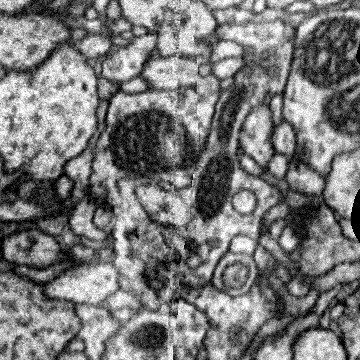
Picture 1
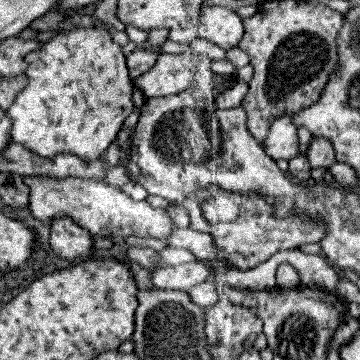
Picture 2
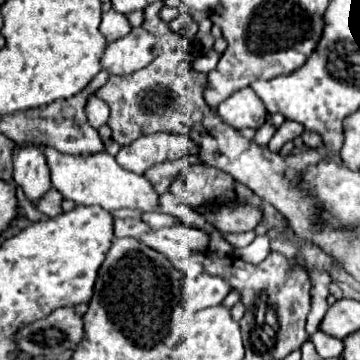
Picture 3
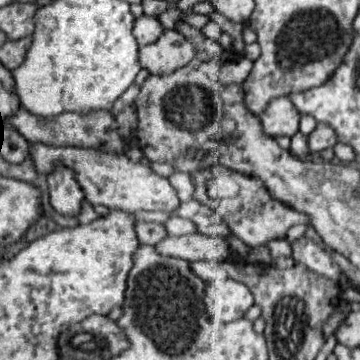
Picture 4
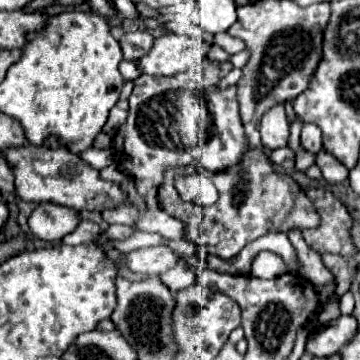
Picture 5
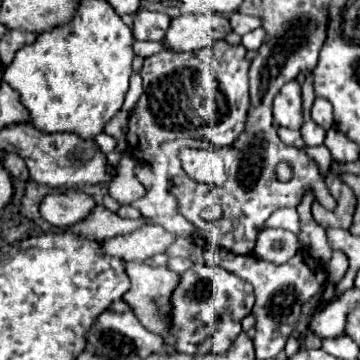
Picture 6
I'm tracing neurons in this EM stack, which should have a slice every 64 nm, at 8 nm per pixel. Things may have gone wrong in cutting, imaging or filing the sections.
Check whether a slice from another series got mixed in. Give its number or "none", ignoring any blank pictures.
none

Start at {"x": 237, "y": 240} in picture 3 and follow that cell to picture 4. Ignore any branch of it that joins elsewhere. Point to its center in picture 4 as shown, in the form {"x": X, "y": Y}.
{"x": 278, "y": 248}

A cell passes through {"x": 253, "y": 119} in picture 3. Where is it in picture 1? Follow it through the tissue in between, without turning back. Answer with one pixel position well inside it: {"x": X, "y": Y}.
{"x": 255, "y": 138}

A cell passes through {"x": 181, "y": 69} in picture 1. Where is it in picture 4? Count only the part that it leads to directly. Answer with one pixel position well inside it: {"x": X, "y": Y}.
{"x": 173, "y": 52}

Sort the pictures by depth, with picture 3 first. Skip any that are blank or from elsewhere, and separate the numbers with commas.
3, 4, 2, 5, 6, 1

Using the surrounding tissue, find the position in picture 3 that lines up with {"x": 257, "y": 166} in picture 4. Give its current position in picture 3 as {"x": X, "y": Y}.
{"x": 227, "y": 159}

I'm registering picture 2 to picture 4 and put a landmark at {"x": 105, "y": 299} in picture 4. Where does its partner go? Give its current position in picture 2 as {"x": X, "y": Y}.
{"x": 113, "y": 333}

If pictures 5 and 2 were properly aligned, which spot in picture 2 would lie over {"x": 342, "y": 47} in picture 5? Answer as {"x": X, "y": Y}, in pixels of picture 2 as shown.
{"x": 350, "y": 55}

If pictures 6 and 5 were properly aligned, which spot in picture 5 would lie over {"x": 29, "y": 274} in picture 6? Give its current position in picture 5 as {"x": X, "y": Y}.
{"x": 17, "y": 292}

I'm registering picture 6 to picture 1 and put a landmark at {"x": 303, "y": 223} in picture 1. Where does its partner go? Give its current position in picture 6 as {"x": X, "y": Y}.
{"x": 342, "y": 190}

